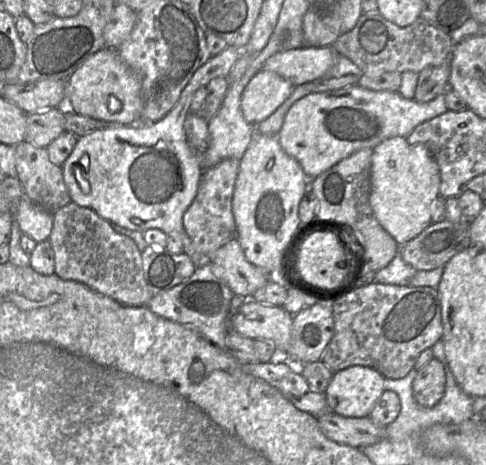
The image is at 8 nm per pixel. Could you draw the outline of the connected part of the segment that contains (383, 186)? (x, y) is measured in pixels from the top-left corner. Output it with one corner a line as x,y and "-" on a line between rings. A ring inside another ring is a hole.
393,137
382,141
380,144
373,148
371,169
370,169
370,185
371,192
369,197
369,202
371,208
381,224
381,226
394,238
398,245
404,245
411,239
415,238
420,234
431,222
431,204
439,196
440,187
440,170
439,166
434,159
429,148
424,144
410,144
405,137

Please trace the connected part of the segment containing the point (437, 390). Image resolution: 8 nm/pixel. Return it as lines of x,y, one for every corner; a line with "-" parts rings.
434,357
417,370
412,383
415,401
424,407
436,405
444,395
446,373
441,361

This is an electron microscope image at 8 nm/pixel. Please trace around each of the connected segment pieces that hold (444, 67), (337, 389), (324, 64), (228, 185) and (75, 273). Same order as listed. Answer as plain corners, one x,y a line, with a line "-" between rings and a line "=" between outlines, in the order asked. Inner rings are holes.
449,61
423,69
419,73
414,99
419,103
426,103
445,93
449,89
449,78
=
354,365
337,371
325,391
329,411
345,417
369,417
384,389
384,376
372,367
=
303,46
277,52
266,60
262,69
275,72
294,86
299,86
324,78
337,55
332,46
=
226,158
215,166
204,169
197,194
183,215
184,229
194,247
204,257
208,257
231,239
236,238
232,200
238,171
239,160
233,158
=
73,202
56,210
53,218
49,242
54,251
54,273
57,276
64,280
81,282
123,305
147,306
153,295
144,279
142,252
131,238
115,232
111,223
101,218
94,210

